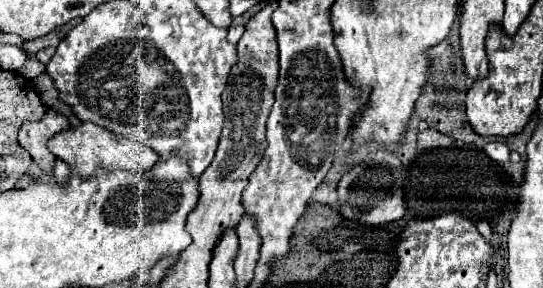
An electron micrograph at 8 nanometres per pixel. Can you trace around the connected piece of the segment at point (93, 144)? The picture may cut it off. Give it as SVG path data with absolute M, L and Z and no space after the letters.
M81 122L77 128L57 132L53 138L49 138L47 148L51 150L51 154L55 154L57 158L63 158L69 166L79 170L79 174L83 174L83 176L91 176L97 166L145 172L159 160L159 156L151 148L147 148L135 140L123 138L119 134L113 134L111 130L101 128L93 122Z

